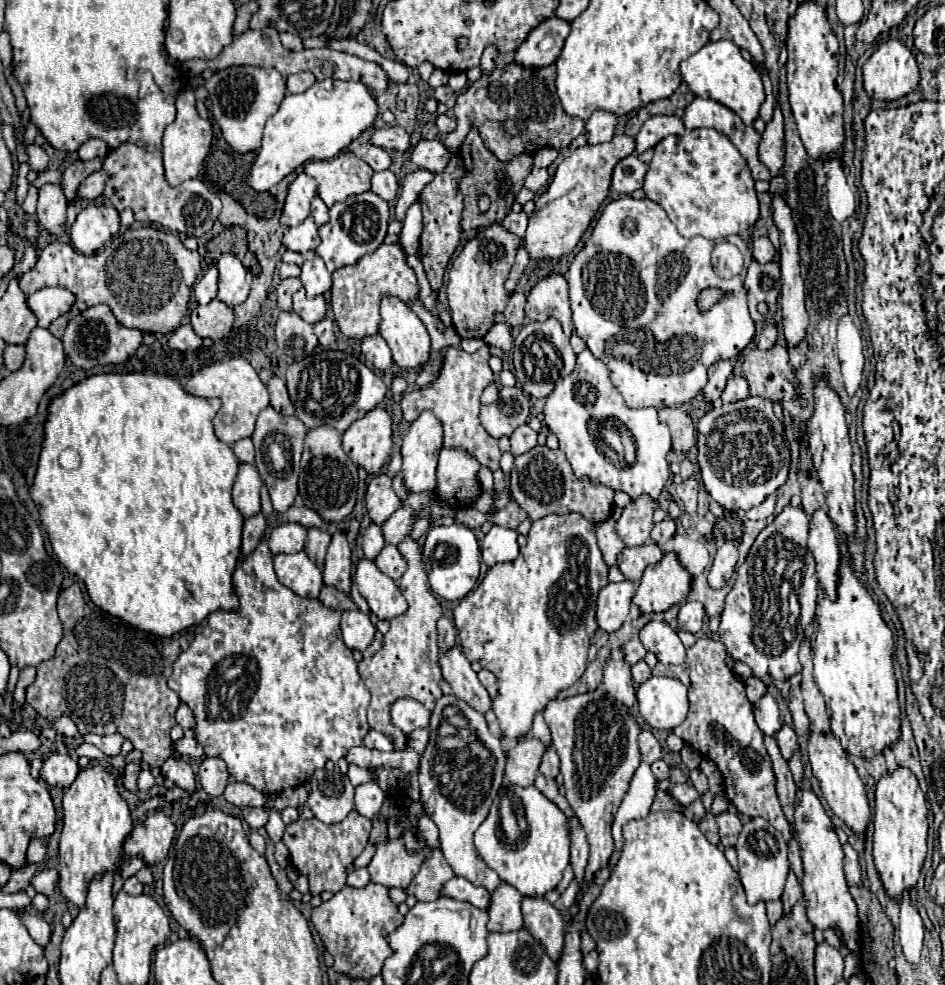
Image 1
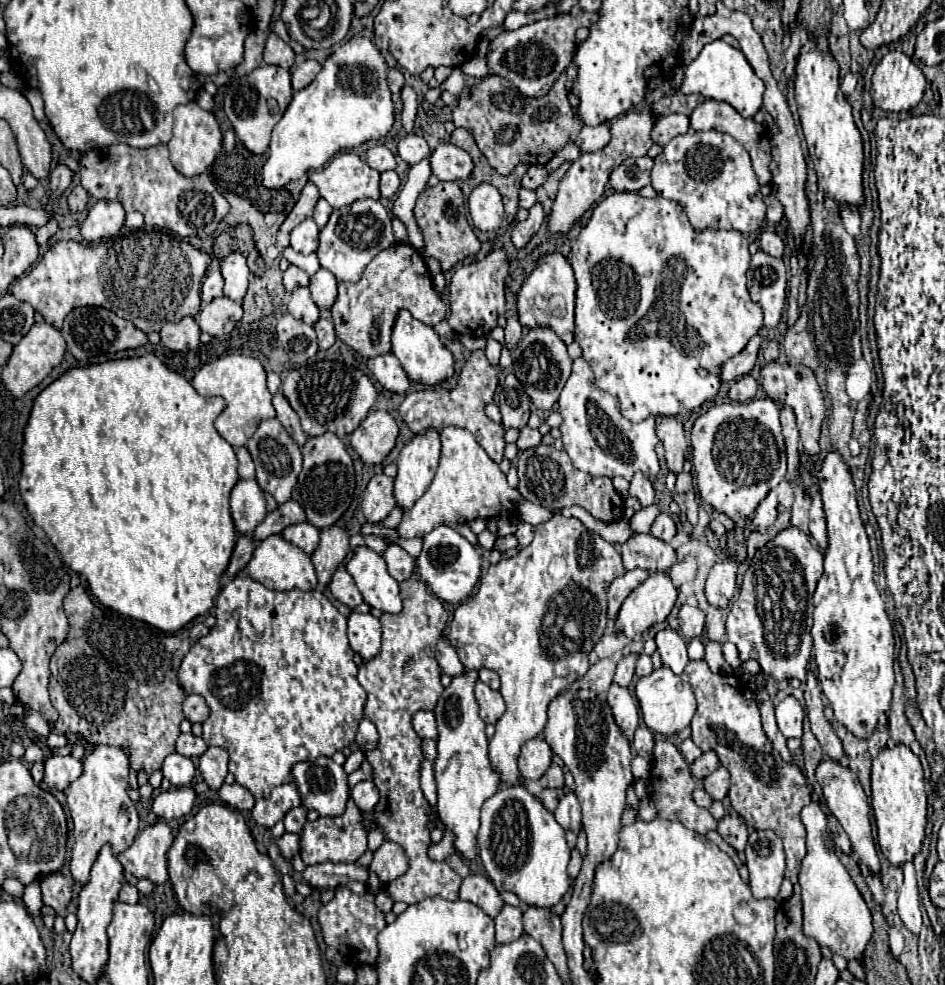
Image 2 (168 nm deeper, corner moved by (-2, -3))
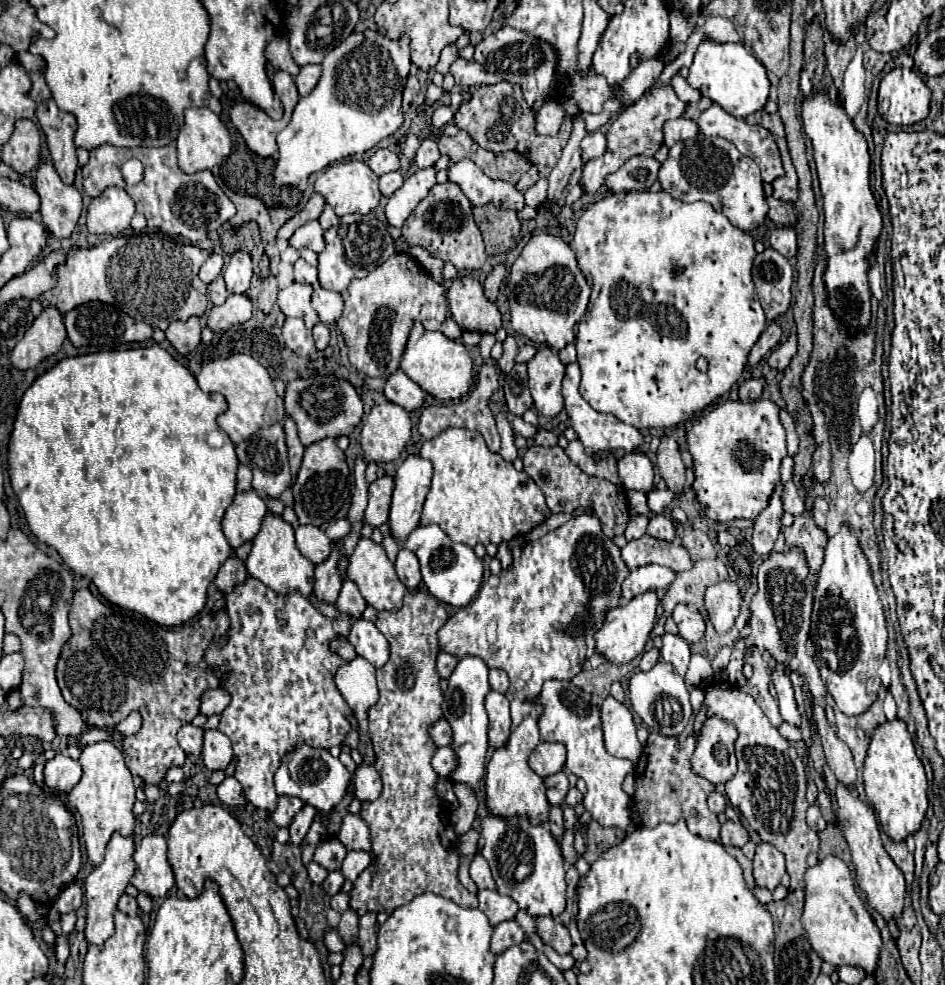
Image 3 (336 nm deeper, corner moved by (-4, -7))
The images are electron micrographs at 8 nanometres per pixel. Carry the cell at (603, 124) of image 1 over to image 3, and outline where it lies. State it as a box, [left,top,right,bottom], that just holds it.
[582,130,606,162]

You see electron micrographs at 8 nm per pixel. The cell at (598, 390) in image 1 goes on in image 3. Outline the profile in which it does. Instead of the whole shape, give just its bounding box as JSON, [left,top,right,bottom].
[562,364,642,458]

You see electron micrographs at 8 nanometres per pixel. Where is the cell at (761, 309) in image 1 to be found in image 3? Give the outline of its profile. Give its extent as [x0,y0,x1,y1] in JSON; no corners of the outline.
[752,248,792,320]

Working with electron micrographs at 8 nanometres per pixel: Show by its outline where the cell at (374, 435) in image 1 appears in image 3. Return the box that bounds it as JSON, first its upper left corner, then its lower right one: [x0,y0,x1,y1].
[362,404,412,464]

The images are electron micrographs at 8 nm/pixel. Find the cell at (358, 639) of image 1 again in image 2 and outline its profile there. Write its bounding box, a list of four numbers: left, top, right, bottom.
[348,612,380,660]

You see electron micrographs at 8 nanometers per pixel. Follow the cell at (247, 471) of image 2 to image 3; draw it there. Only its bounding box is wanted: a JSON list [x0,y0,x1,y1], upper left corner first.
[236,466,252,492]

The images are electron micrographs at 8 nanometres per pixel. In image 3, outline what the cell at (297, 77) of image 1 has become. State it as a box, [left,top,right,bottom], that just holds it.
[296,64,322,96]

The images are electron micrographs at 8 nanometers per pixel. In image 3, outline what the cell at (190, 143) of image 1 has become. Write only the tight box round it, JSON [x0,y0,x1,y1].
[178,108,232,172]

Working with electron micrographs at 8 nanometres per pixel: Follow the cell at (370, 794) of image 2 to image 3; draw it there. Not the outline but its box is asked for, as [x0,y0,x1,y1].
[354,764,382,800]

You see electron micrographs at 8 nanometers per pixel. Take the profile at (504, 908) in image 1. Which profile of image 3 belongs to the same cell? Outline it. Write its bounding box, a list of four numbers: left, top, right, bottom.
[492,920,524,956]

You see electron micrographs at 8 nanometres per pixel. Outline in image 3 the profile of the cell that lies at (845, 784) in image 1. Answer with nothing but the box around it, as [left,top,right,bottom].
[836,784,906,920]

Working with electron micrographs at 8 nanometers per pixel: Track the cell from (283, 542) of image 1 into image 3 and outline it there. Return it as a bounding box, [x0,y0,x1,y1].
[296,526,332,564]

